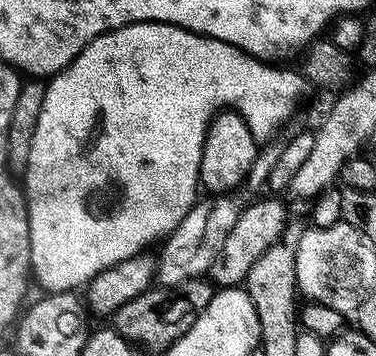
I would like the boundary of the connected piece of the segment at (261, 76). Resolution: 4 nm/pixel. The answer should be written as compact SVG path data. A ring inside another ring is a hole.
M156 20L112 28L90 42L62 72L57 73L45 84L45 100L41 103L41 112L37 115L36 125L31 133L33 153L29 156L29 180L33 183L33 196L31 192L29 225L33 275L36 283L41 283L46 293L81 290L103 270L114 268L119 262L152 249L154 247L152 244L156 240L164 241L169 233L176 230L179 222L183 222L185 215L193 209L193 205L199 199L201 155L205 136L209 133L209 125L212 124L214 116L226 110L238 112L258 142L269 142L272 141L269 139L276 134L277 128L283 127L285 119L296 110L301 95L307 90L310 91L309 81L298 69L296 72L293 68L285 67L289 66L256 60L242 48L236 48L210 36L201 36L197 32L174 24L159 24Z

